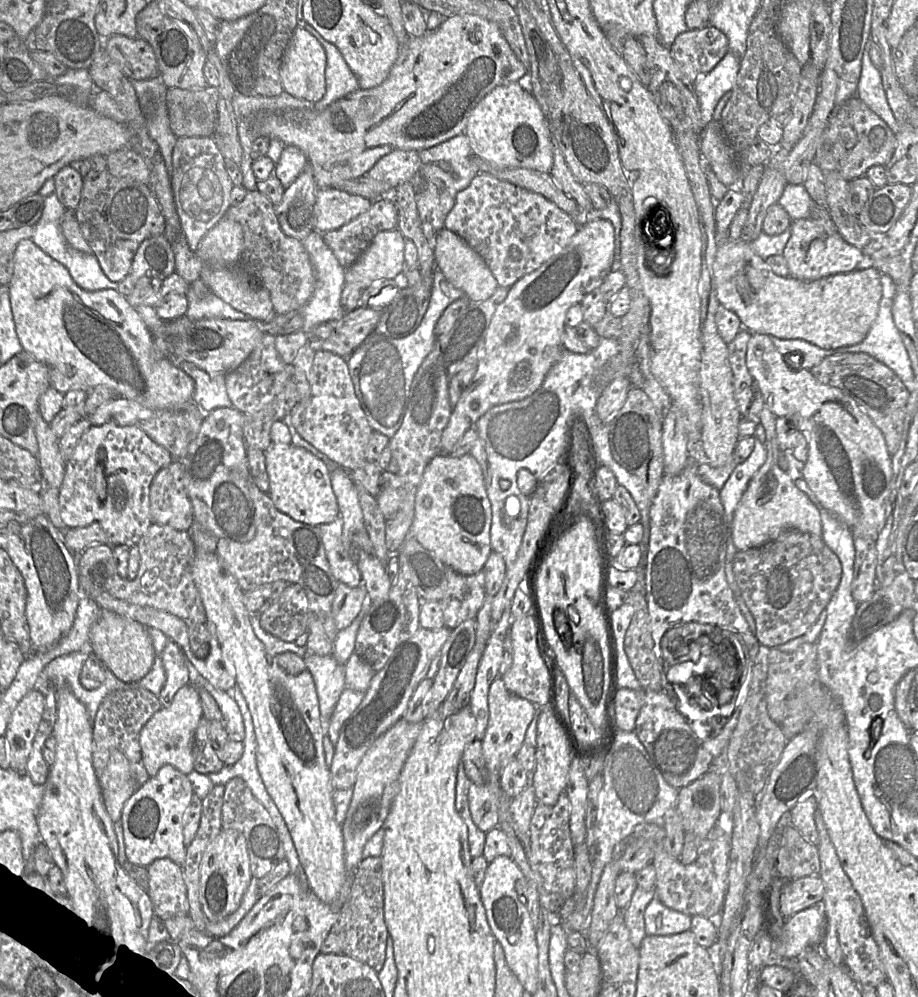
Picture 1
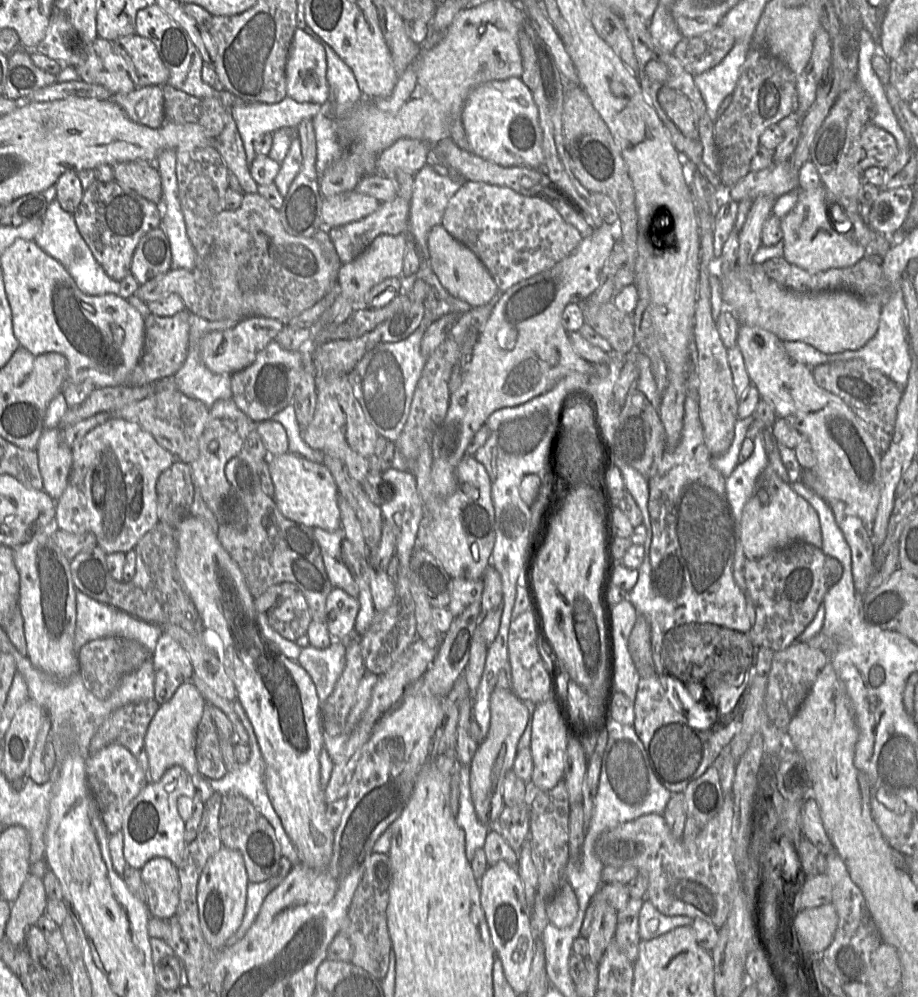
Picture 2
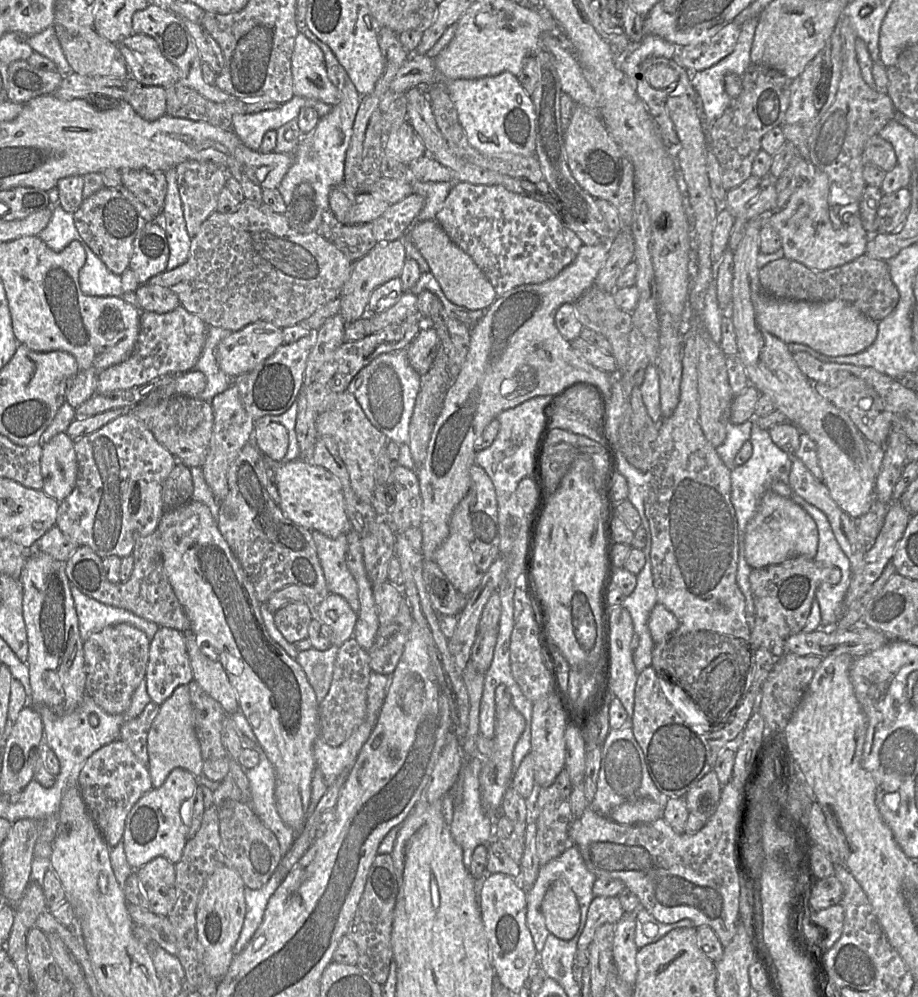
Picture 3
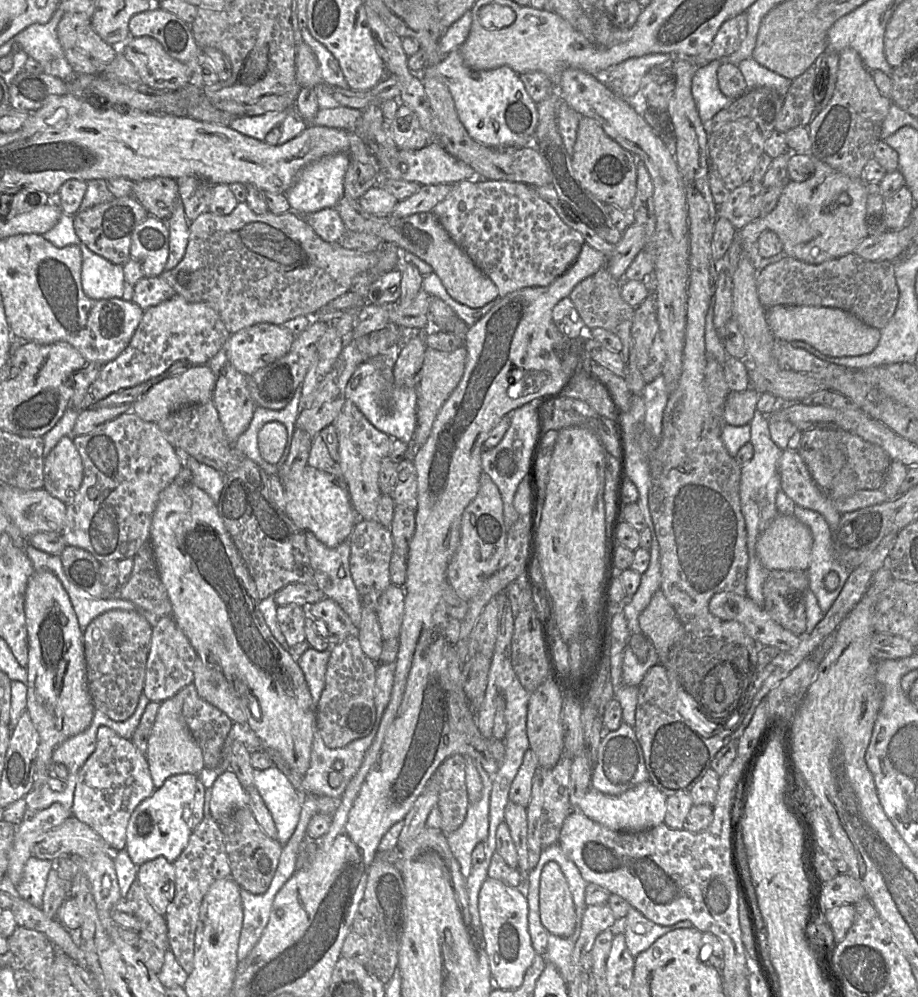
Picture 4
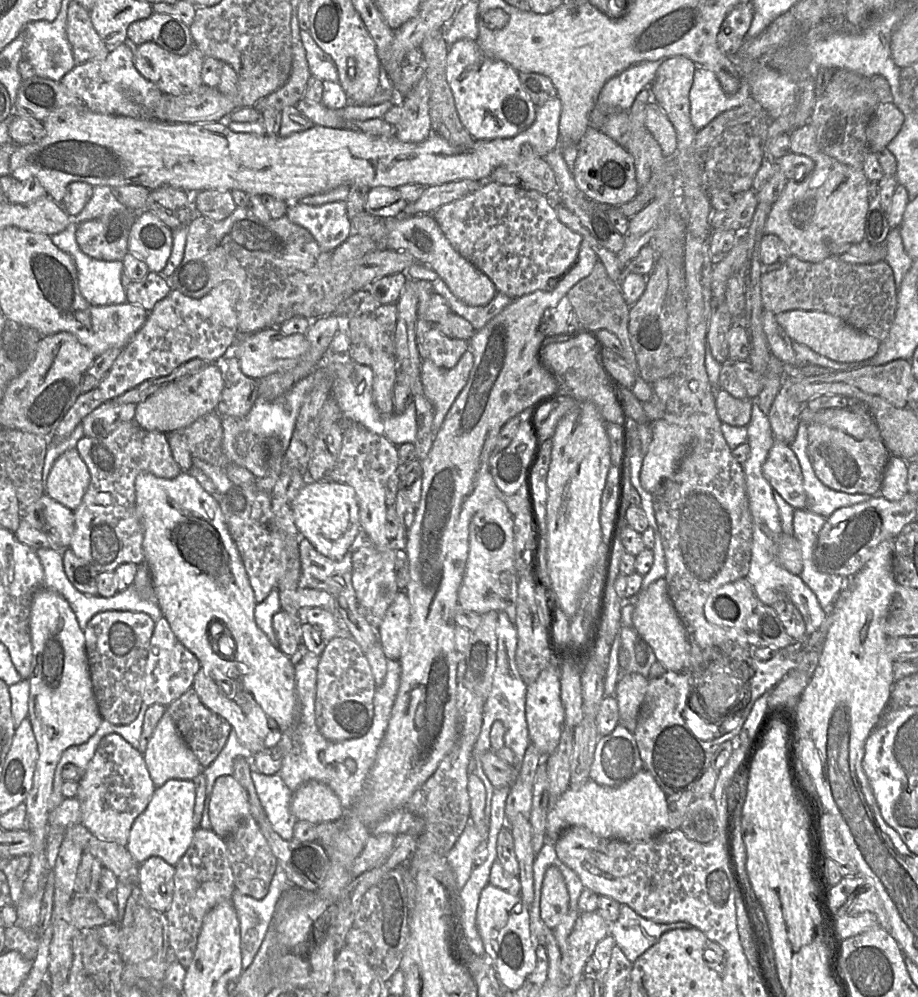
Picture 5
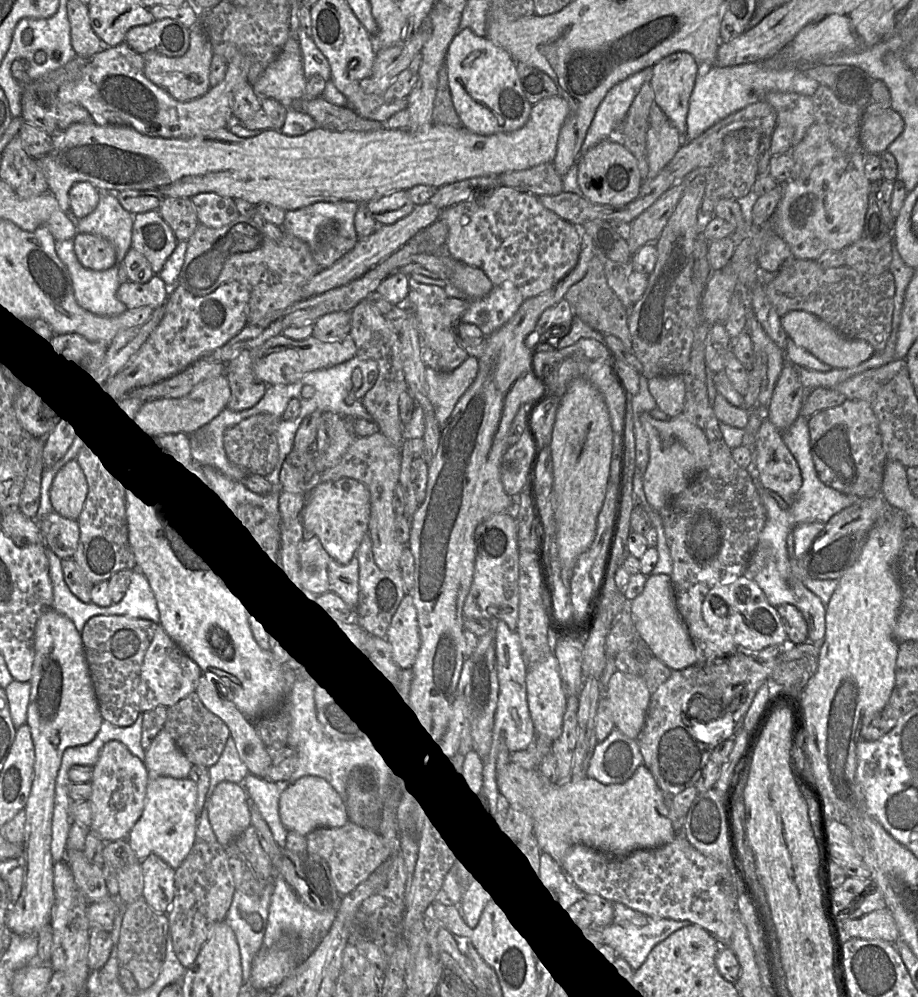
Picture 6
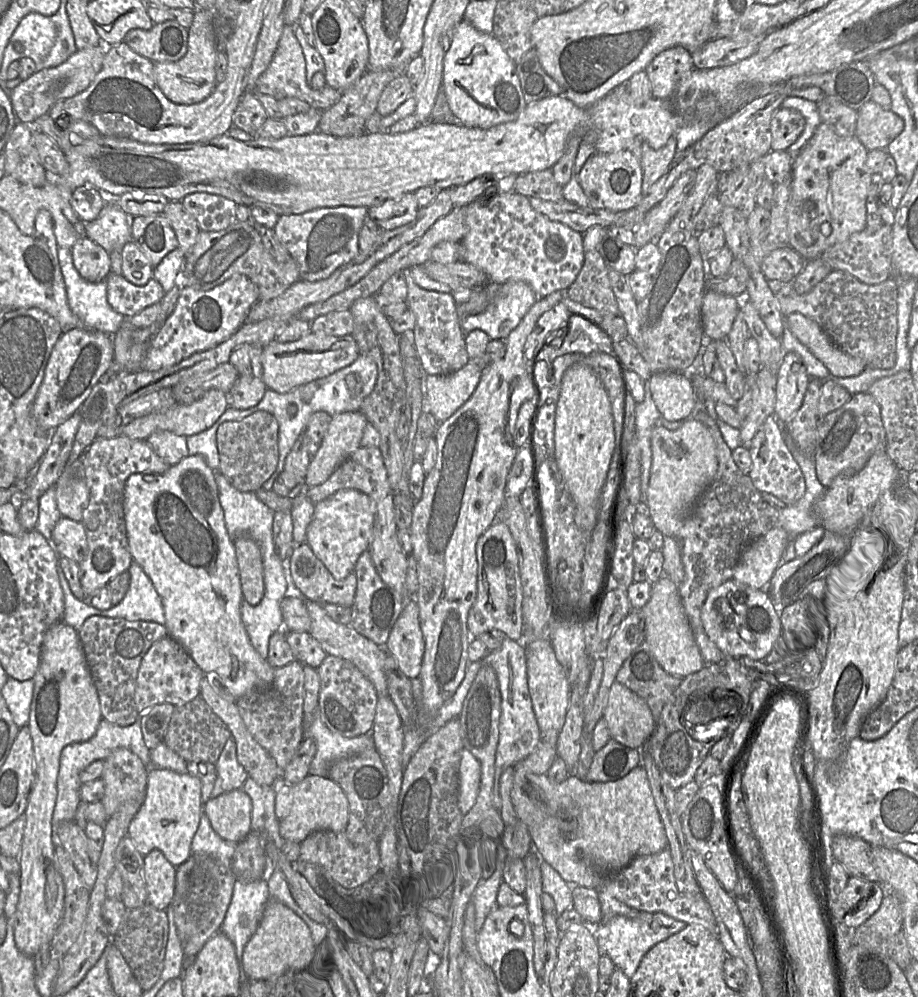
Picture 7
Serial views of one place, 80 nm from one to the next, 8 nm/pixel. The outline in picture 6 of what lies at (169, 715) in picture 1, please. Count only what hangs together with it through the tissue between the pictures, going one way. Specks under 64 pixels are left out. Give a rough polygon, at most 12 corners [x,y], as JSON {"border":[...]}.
{"border":[[164,728],[145,751],[149,779],[184,779],[193,766]]}

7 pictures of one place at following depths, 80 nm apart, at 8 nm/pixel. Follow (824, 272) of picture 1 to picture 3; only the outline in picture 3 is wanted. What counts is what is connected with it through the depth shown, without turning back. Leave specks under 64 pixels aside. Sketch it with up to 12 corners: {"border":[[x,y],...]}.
{"border":[[815,169],[762,219],[784,257],[813,270],[866,253],[857,214],[832,222],[828,176]]}

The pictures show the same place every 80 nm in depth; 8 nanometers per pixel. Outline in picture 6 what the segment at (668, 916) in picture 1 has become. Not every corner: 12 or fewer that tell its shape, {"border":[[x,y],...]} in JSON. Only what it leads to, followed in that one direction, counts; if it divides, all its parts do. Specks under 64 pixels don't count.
{"border":[[613,902],[603,943],[637,970],[687,921],[655,918]]}

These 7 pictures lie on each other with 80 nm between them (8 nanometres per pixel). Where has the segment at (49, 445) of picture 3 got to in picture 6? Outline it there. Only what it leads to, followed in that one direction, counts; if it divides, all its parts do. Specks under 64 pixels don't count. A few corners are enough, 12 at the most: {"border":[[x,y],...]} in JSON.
{"border":[[74,459],[55,474],[54,511],[77,520],[87,478]]}

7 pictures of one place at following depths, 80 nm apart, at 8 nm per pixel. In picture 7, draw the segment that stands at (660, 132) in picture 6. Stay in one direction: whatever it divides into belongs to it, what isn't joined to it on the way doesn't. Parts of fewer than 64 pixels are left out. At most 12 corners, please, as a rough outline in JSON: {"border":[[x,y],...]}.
{"border":[[676,136],[660,149],[642,143],[642,196],[667,171]]}

